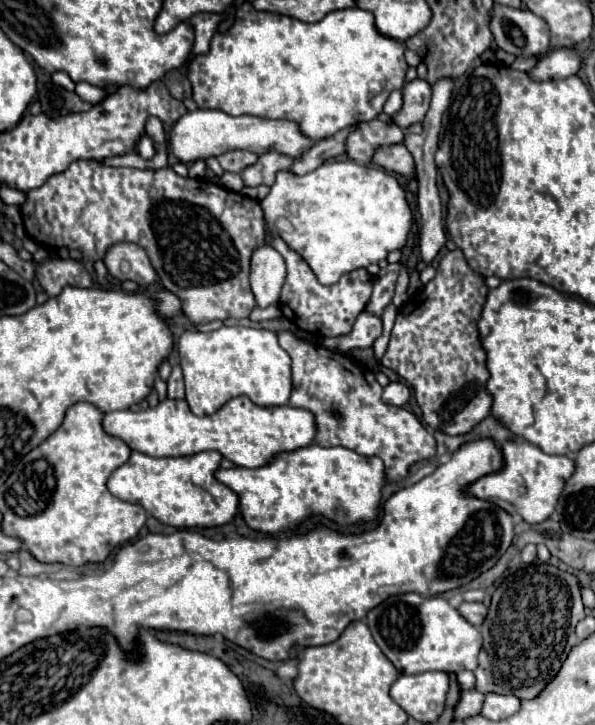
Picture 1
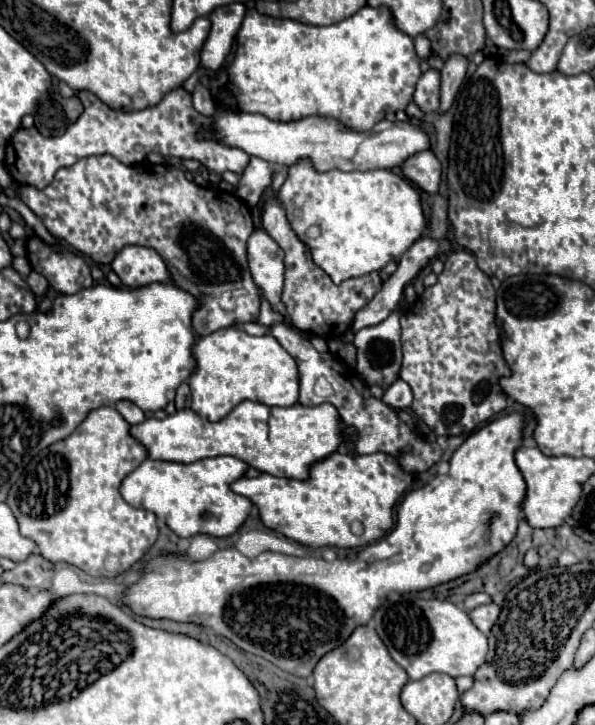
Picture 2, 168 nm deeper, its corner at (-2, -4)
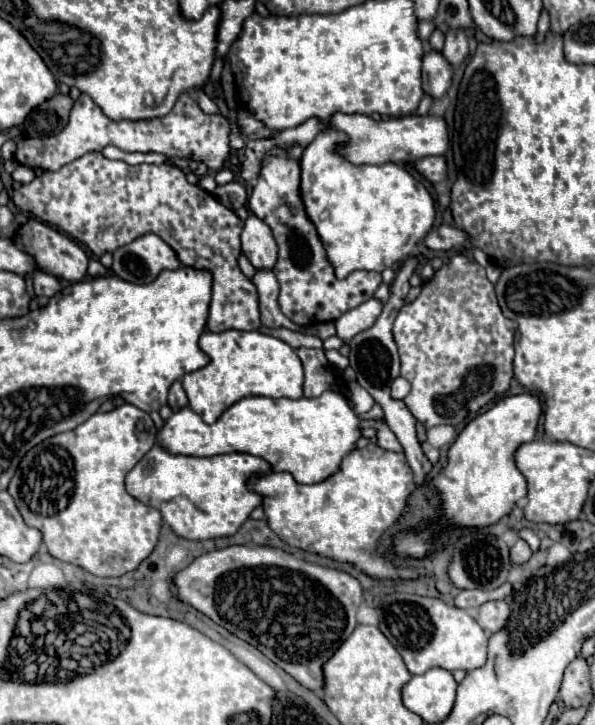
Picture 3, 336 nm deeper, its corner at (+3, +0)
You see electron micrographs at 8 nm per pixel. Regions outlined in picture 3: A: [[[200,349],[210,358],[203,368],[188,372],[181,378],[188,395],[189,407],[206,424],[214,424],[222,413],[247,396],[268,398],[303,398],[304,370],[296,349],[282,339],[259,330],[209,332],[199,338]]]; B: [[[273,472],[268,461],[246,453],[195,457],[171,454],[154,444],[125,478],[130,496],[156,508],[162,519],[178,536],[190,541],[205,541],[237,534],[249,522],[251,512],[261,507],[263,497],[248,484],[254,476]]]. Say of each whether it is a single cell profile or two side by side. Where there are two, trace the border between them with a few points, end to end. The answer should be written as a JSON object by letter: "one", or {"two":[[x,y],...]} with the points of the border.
{"A":"one","B":"one"}

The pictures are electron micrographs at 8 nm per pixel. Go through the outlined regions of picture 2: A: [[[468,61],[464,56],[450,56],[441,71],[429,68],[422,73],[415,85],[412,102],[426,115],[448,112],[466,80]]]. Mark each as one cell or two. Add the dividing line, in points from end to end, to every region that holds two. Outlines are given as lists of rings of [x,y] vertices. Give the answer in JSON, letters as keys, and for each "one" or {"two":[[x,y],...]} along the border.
{"A":{"two":[[440,71],[439,102],[435,110],[436,112]]}}

